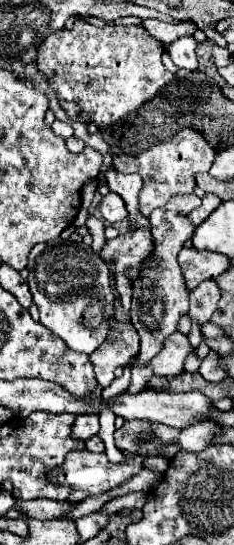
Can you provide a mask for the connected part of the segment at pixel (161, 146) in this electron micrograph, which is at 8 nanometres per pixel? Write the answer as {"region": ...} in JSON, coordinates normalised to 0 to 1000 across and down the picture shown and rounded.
{"region":[[[782,237],[739,255],[671,262],[637,270],[628,277],[594,281],[585,288],[560,288],[560,284],[483,288],[483,306],[509,317],[594,317],[603,321],[611,343],[594,358],[594,380],[611,394],[637,394],[662,380],[697,380],[756,354],[825,354],[833,321],[859,314],[893,314],[910,288],[919,288],[919,277],[902,273],[902,266],[868,255],[850,240]]]}

